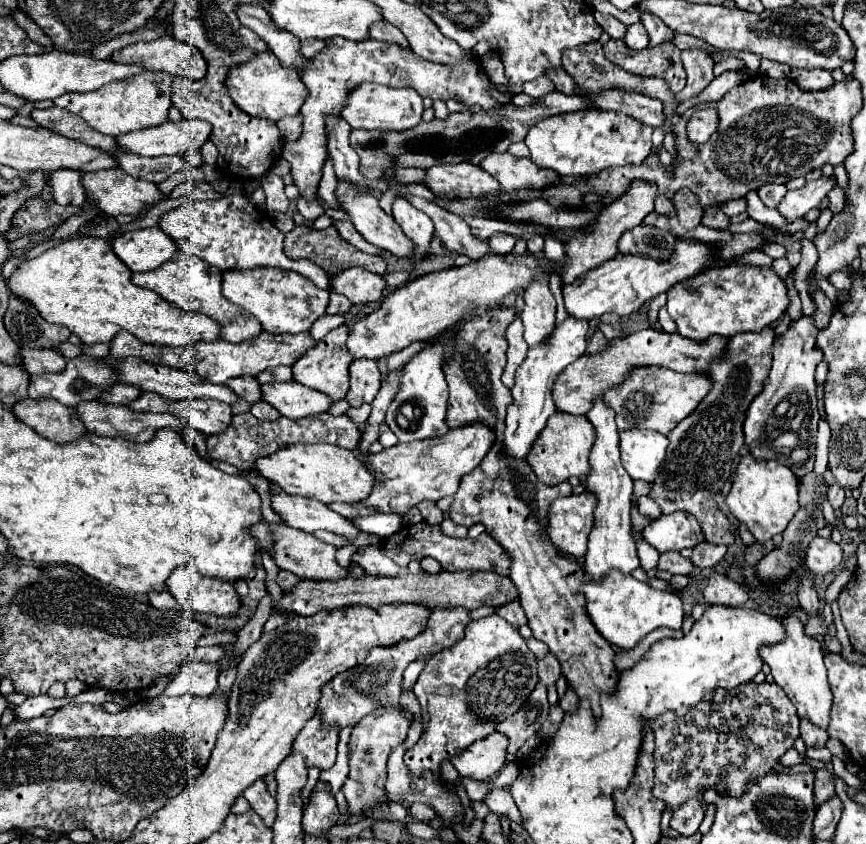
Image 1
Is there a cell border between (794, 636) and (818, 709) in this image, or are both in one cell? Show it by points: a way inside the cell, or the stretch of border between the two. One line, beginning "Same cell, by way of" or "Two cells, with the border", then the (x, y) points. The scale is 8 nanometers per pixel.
Same cell, by way of (800, 644), (810, 684), (820, 697)

